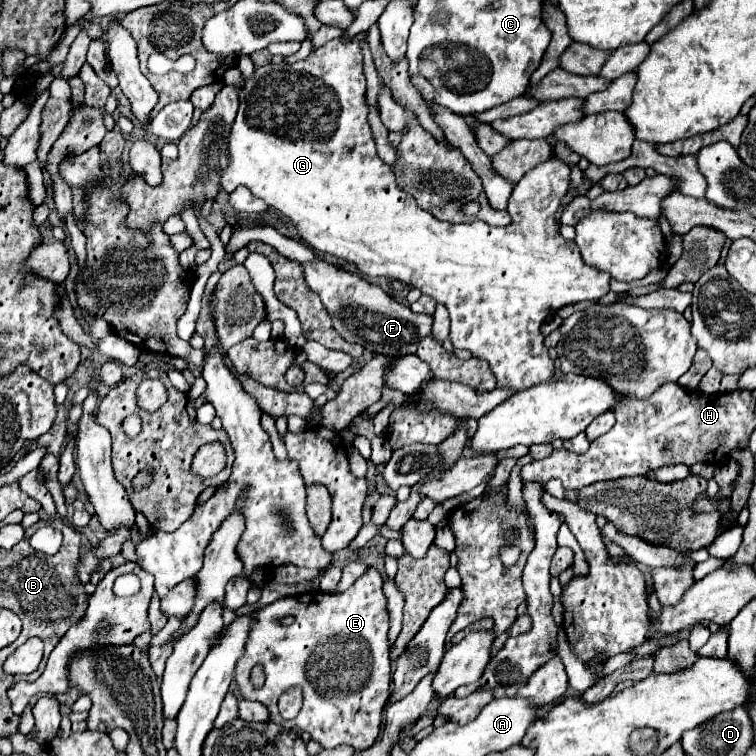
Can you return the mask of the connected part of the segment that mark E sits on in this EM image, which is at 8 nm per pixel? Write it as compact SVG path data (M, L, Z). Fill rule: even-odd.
M369 566L363 576L355 580L355 584L345 592L311 592L311 594L299 594L299 596L287 596L279 598L273 604L267 604L259 610L255 624L251 626L251 634L247 638L245 654L239 658L235 666L235 680L241 690L241 696L245 700L261 702L271 712L271 722L281 724L289 730L309 732L315 742L319 742L323 748L335 748L339 744L349 744L353 748L365 750L369 748L381 726L381 714L385 708L385 702L391 694L389 690L389 672L391 672L391 660L389 660L389 612L387 612L387 598L381 590L383 578L377 572L377 568ZM285 616L293 616L295 622L291 626L285 626L281 620ZM255 664L263 664L265 668L265 684L263 688L253 688L249 682L249 670ZM299 686L303 690L303 708L297 714L295 720L283 720L277 714L277 698L281 692L287 692L289 688Z

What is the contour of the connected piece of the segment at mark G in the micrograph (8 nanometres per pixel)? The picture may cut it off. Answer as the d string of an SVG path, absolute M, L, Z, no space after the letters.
M335 38L323 46L319 46L307 60L303 62L295 62L295 64L265 64L261 68L257 68L255 76L245 80L245 88L239 92L239 112L235 118L235 124L231 128L231 136L229 136L229 156L231 156L231 164L229 168L223 172L221 178L221 186L227 192L233 192L239 184L247 186L257 198L265 200L267 206L279 210L283 216L287 216L299 230L299 236L311 244L315 250L319 250L321 254L331 254L337 258L343 258L347 262L353 262L363 274L367 276L383 276L389 280L399 280L405 282L407 286L415 286L419 288L423 294L431 296L433 300L437 300L439 304L443 304L449 310L449 318L451 318L451 342L455 348L465 348L469 350L475 358L483 358L489 362L491 372L495 374L497 380L497 388L511 388L513 392L531 388L543 380L549 380L555 372L555 362L549 358L547 346L543 342L543 334L541 334L541 324L545 318L553 316L559 308L573 304L573 302L583 302L583 300L599 300L601 296L605 296L609 292L609 274L599 272L595 268L589 268L581 254L579 248L573 240L565 240L559 234L559 226L555 224L555 214L557 208L563 200L563 196L567 194L569 188L569 166L563 164L557 158L549 158L547 162L535 166L511 192L509 196L509 204L507 204L507 212L511 216L511 224L505 228L495 228L489 226L485 222L469 222L469 224L449 224L449 222L441 222L435 220L435 216L431 216L429 212L423 212L417 208L415 198L411 194L407 194L405 190L401 190L395 184L395 174L393 170L377 156L377 148L375 148L375 140L371 136L371 128L369 128L369 106L365 102L365 74L363 74L363 56L361 56L361 48L355 40L343 40L343 38Z

